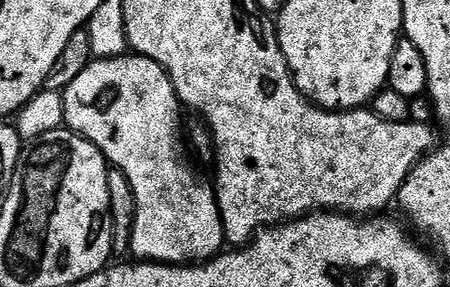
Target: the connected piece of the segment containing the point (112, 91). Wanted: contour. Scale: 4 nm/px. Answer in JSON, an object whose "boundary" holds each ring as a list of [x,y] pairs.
{"boundary":[[[135,53],[110,56],[108,59],[93,58],[74,81],[63,91],[65,103],[64,122],[67,130],[75,131],[89,139],[103,153],[115,170],[126,173],[130,189],[136,198],[136,220],[132,234],[132,255],[137,260],[150,263],[174,263],[195,265],[216,258],[225,250],[222,217],[218,209],[213,184],[196,172],[188,160],[184,148],[186,131],[180,124],[182,104],[176,96],[172,78],[150,57]]]}

